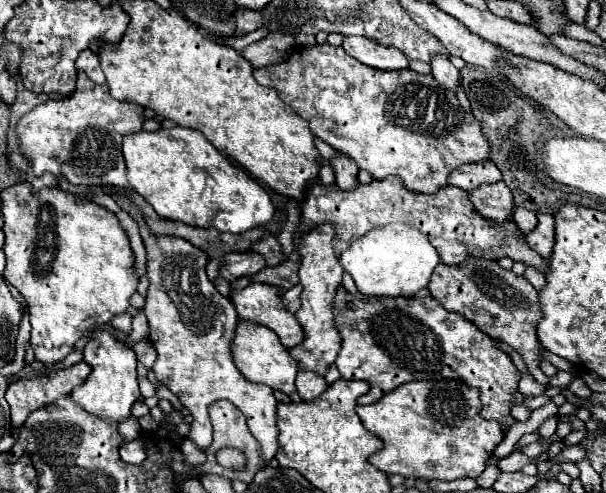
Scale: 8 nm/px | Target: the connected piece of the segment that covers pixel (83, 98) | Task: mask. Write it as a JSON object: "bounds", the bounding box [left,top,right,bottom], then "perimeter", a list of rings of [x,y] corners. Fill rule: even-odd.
{"bounds":[17,72,143,188],"perimeter":[[[79,72],[77,88],[69,98],[47,100],[35,106],[19,120],[17,132],[21,152],[33,164],[35,176],[51,172],[57,178],[65,176],[71,184],[129,188],[121,140],[123,134],[137,132],[141,126],[143,108],[139,104],[111,98],[107,84],[95,84],[85,72]]]}

